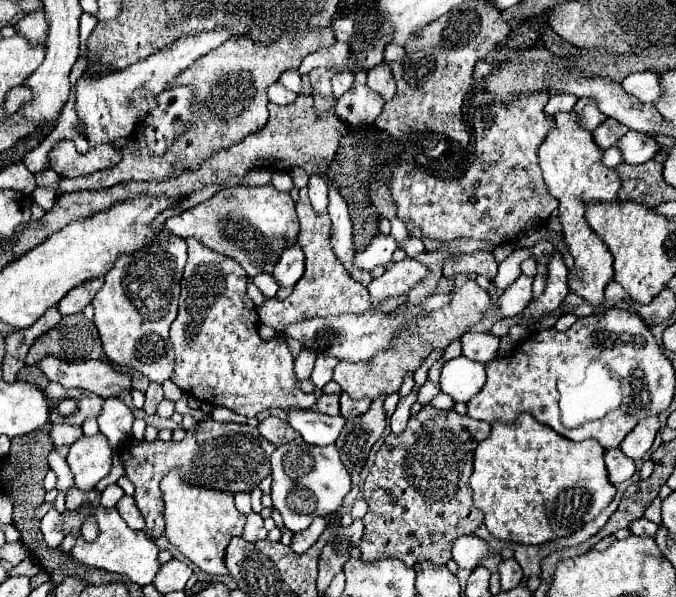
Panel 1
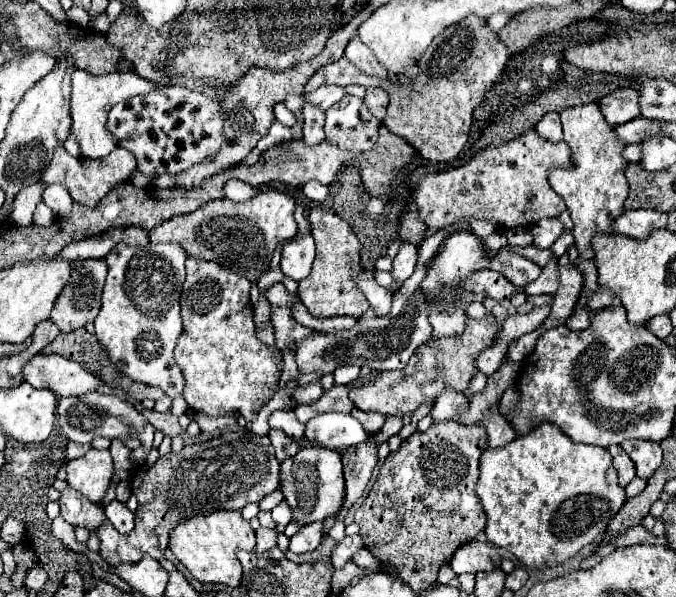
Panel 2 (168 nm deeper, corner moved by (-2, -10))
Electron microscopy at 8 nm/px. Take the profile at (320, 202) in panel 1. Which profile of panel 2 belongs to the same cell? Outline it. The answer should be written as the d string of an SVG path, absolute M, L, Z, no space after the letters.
M307 182L307 184L303 186L303 192L305 192L305 196L307 196L309 200L313 200L313 202L323 202L323 200L329 196L329 188L323 186L323 184L319 184L319 182Z

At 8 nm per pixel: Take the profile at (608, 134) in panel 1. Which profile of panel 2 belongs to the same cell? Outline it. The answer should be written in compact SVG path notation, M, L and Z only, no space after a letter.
M635 118L635 120L631 120L623 126L617 126L615 136L623 142L623 146L637 144L643 138L659 136L659 122L657 120L647 120L647 118Z

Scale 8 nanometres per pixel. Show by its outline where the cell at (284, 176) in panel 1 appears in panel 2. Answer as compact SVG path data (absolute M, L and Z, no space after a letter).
M298 202L295 209L295 220L299 224L299 230L293 242L283 246L281 270L285 276L293 278L295 282L301 282L311 272L313 260L315 260L315 242L313 242L313 236L307 232L307 222L303 218L303 206Z

